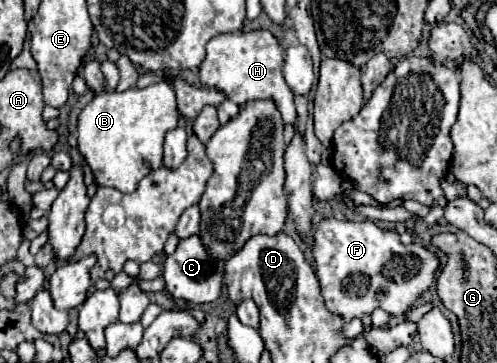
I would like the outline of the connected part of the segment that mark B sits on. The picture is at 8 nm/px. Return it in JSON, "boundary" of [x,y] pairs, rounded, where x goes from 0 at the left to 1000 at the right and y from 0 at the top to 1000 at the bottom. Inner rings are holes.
{"boundary":[[[314,226],[286,248],[193,259],[157,325],[157,413],[177,446],[193,507],[254,534],[270,529],[286,485],[326,457],[330,369],[358,347],[358,320],[354,264],[338,226]]]}

